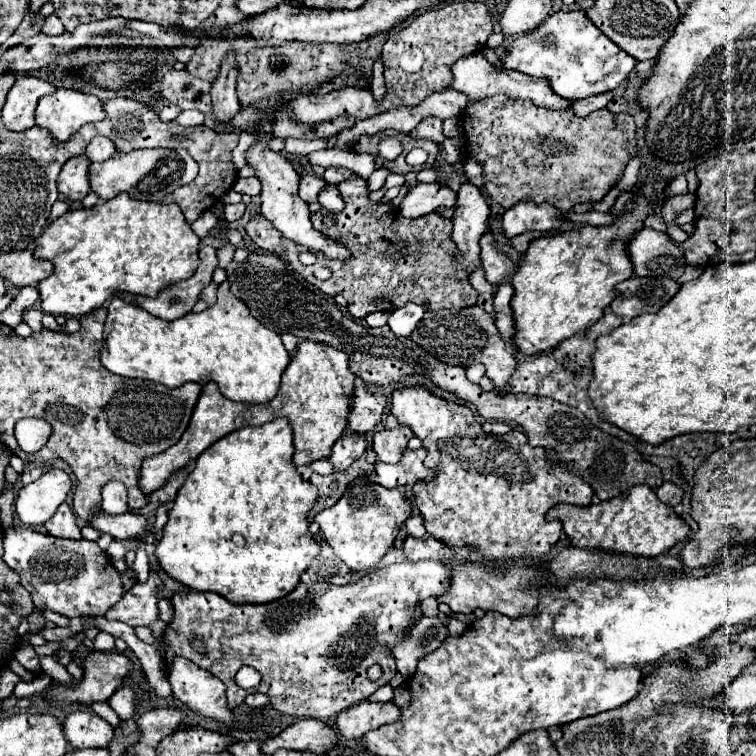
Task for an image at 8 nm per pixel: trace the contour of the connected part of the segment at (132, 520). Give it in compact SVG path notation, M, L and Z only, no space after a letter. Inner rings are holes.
M98 509L96 515L92 515L90 525L100 533L110 533L114 539L138 537L148 531L148 523L142 515L134 515L134 513L108 515L104 509Z

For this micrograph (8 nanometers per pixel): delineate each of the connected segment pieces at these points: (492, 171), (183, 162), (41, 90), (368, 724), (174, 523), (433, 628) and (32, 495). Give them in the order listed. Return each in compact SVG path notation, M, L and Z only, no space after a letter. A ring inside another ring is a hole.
M494 95L468 101L462 119L466 119L466 153L484 167L484 189L504 209L520 201L532 201L536 205L550 203L560 211L570 211L576 203L602 201L612 185L624 175L628 161L638 155L634 119L626 113L612 115L608 109L578 117L572 107L552 111L536 107L532 101Z
M156 147L156 149L138 149L132 153L116 153L112 159L102 163L92 163L88 169L90 189L104 201L114 199L118 193L128 193L132 199L140 201L162 201L174 189L194 181L198 175L198 163L188 155L186 149L176 147Z
M20 77L14 87L8 93L6 105L2 109L4 125L10 131L26 131L34 125L34 109L38 105L38 99L54 93L56 87L48 81L36 79L36 77Z
M360 701L358 705L344 709L336 717L336 727L344 739L360 739L364 733L394 723L398 719L400 719L400 709L392 701L388 703Z
M274 419L262 427L238 429L208 447L196 459L168 513L160 545L154 551L160 567L178 583L196 591L218 593L236 605L270 603L292 593L300 581L300 573L320 553L320 545L308 531L308 511L316 501L318 489L296 473L292 455L292 429L286 419Z
M420 617L404 641L400 641L394 649L392 655L396 659L398 673L402 677L412 677L416 671L416 663L436 651L448 637L448 627L438 619L438 617Z
M50 469L34 483L24 485L18 491L14 509L24 525L44 525L58 505L66 501L72 487L70 477L62 469Z

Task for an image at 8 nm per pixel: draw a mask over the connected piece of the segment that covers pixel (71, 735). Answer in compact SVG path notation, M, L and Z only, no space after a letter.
M74 711L64 721L64 735L72 749L104 749L114 737L114 729L90 711Z

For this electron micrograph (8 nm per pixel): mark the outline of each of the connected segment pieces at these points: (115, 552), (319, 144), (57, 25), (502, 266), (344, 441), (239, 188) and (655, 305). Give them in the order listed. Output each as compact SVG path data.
M114 540L106 550L106 554L112 562L124 557L126 553L127 550L118 540Z
M286 139L286 147L284 151L290 153L290 155L298 155L298 157L304 157L312 151L320 151L320 149L326 149L326 141L324 139L318 139L318 141L304 141L304 139Z
M52 13L52 15L46 17L46 21L44 21L44 25L42 25L42 33L46 33L46 35L62 35L62 33L64 33L64 25L62 25L62 21Z
M488 233L488 235L480 241L480 247L482 247L482 253L480 253L482 269L484 269L484 275L486 275L488 283L498 285L498 283L502 283L508 275L514 275L514 263L512 263L504 253L500 253L500 251L494 247L494 237L492 237L492 233Z
M344 435L336 441L336 445L332 447L332 455L328 457L334 473L338 471L346 471L356 459L360 459L366 451L366 441L362 435Z
M248 177L248 179L238 179L234 185L232 185L232 189L236 191L236 193L246 193L246 195L250 195L250 197L256 197L258 193L260 193L260 181L256 179L256 177Z
M630 277L616 287L616 297L610 309L620 317L638 317L644 313L656 313L676 293L680 285L666 277Z

